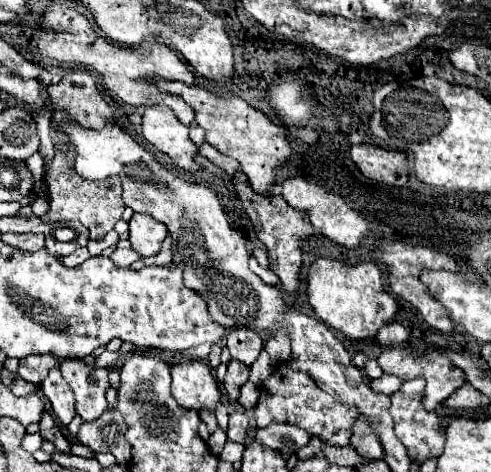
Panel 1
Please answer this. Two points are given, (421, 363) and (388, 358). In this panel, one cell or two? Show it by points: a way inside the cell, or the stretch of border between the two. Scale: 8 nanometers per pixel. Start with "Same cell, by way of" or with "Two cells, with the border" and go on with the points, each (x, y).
Same cell, by way of (404, 366)

